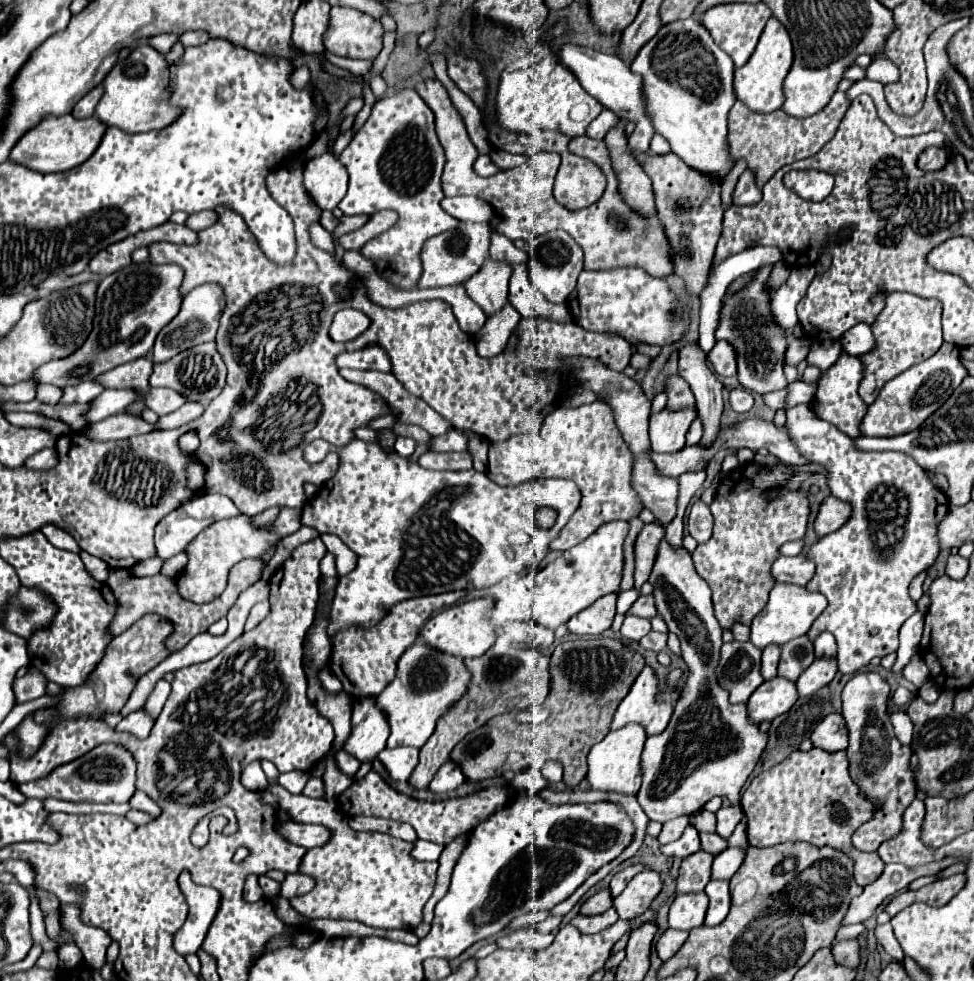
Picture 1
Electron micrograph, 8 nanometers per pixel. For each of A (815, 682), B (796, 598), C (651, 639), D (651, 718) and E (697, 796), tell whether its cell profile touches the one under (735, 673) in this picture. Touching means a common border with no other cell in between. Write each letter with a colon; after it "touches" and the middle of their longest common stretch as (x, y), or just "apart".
A: apart
B: touches (755, 645)
C: apart
D: apart
E: touches (719, 685)

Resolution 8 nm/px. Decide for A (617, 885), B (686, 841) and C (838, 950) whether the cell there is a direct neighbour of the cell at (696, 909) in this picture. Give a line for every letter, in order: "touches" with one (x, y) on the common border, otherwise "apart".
A: apart
B: apart
C: apart

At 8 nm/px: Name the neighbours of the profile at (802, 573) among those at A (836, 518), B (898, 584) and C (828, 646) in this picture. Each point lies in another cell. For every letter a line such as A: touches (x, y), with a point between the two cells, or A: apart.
A: apart
B: touches (814, 567)
C: apart

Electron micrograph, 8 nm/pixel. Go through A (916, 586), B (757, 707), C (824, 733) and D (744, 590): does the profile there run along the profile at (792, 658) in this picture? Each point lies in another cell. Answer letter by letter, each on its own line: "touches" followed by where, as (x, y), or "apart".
A: apart
B: touches (785, 679)
C: apart
D: apart

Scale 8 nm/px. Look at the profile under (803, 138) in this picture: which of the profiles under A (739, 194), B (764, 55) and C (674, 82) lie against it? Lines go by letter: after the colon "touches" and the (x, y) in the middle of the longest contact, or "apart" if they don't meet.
A: touches (753, 179)
B: touches (755, 111)
C: touches (727, 133)

